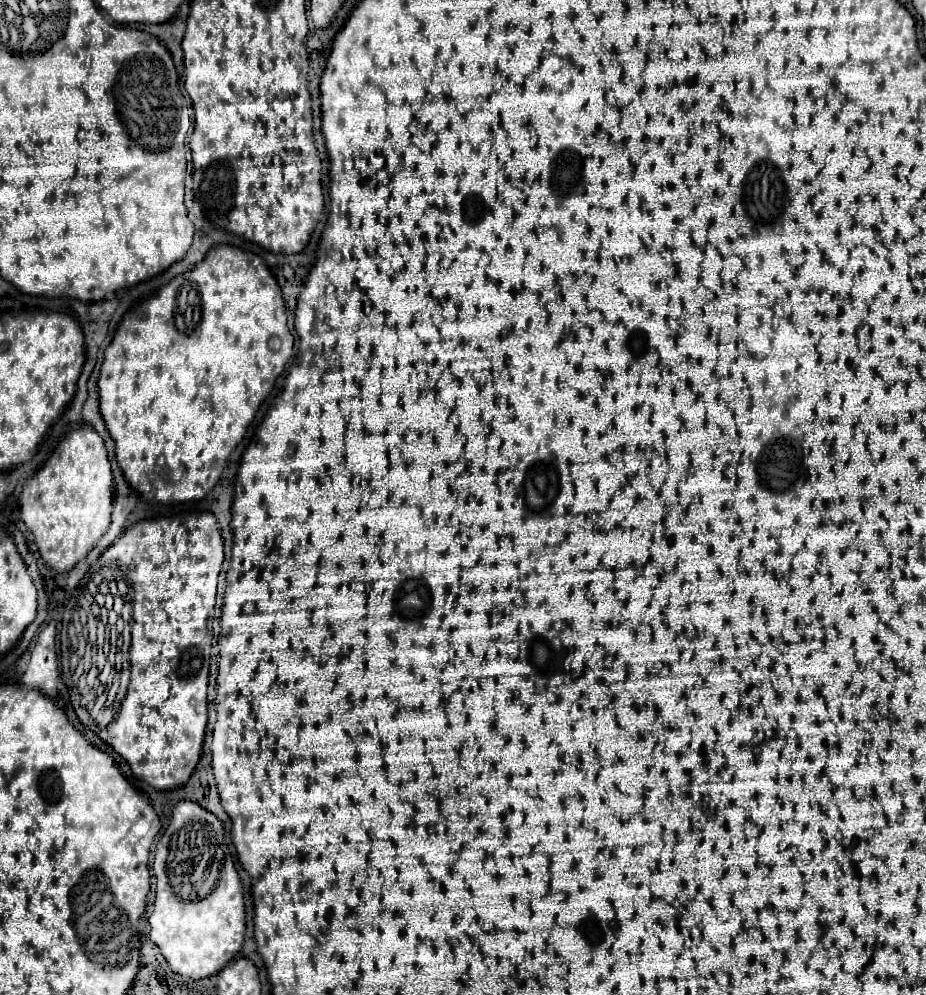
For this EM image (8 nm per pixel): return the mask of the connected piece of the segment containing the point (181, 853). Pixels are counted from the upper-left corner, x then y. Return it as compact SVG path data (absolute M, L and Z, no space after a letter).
M192 801L176 803L170 825L156 845L154 855L154 877L156 877L156 901L154 911L148 919L152 931L150 937L158 945L160 953L168 961L174 973L204 979L216 975L228 961L236 957L244 943L244 901L242 881L236 873L228 841L224 837L222 821Z

